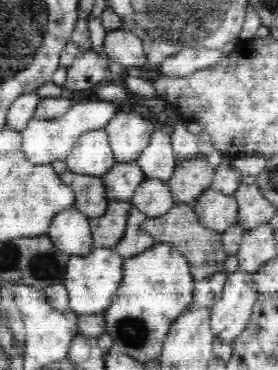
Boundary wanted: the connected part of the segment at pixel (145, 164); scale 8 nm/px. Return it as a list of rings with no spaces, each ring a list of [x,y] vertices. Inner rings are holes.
[[[158,124],[149,144],[135,163],[147,178],[166,182],[173,176],[177,161],[169,131]]]

